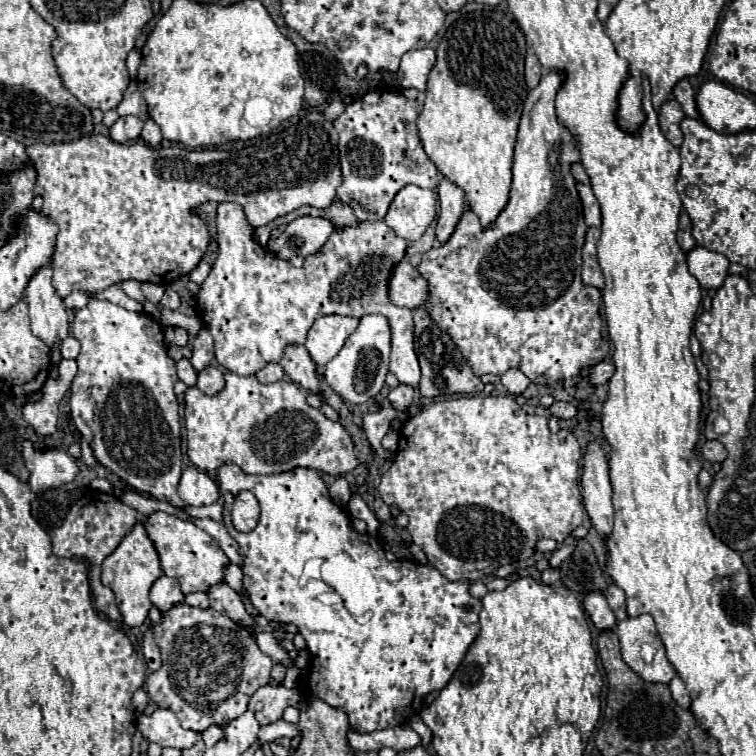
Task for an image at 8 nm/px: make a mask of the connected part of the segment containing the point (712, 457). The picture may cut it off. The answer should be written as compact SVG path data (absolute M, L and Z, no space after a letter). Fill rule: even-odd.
M708 440L700 452L702 452L704 460L708 460L708 462L724 462L726 460L726 448L718 440Z

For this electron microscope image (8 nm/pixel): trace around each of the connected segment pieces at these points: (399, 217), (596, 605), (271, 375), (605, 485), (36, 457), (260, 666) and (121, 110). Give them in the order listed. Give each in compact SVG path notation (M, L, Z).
M410 184L396 194L394 202L390 204L390 210L384 216L384 222L398 236L412 242L426 232L434 218L436 218L434 190L424 190Z
M598 592L586 594L584 596L584 608L598 630L608 630L608 628L616 626L616 618L614 618L614 614L612 614L612 610L610 610L610 606L602 594L598 594Z
M276 362L266 364L266 366L256 374L258 382L262 382L262 384L278 382L278 380L282 380L282 376L284 376L284 370L282 370L282 368L280 368L280 364L276 364Z
M590 442L584 454L586 466L582 474L582 498L584 508L592 520L592 526L602 538L610 534L614 526L612 510L612 484L608 478L608 462L598 442Z
M24 440L22 456L26 468L32 472L28 484L34 492L46 492L50 488L68 484L78 474L76 460L68 456L64 450L56 450L56 448L38 450L30 440Z
M178 604L162 614L162 622L154 628L154 634L156 644L162 650L162 666L158 672L148 676L146 692L160 708L172 710L186 730L204 732L212 724L226 726L226 722L232 722L234 718L244 714L250 696L272 680L272 658L258 648L248 630L244 630L236 622L230 622L230 618L218 614L214 608L194 608L188 604Z
M132 80L132 82L128 84L128 88L126 88L126 92L124 92L124 98L122 98L122 102L118 104L116 112L118 112L120 116L132 114L132 116L136 116L136 118L140 118L140 120L148 120L146 100L144 100L144 96L142 96L140 90L138 90L136 80Z

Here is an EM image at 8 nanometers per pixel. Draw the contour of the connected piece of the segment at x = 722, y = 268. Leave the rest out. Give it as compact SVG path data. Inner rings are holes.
M696 246L688 254L688 268L690 274L700 282L702 288L720 288L724 284L724 278L728 276L728 258L724 254L706 250L702 246Z

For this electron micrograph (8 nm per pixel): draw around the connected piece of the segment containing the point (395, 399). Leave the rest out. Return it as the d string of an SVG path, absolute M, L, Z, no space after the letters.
M404 384L390 390L390 394L388 394L388 400L394 410L406 410L412 404L412 398L414 398L414 388L404 386Z

